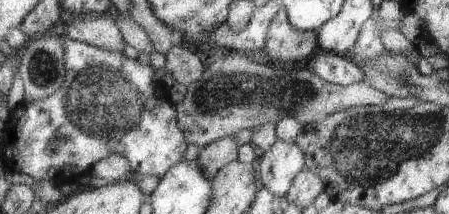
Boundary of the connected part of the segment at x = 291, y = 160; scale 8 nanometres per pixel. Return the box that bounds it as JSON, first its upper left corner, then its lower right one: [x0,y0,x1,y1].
[258,140,307,198]

